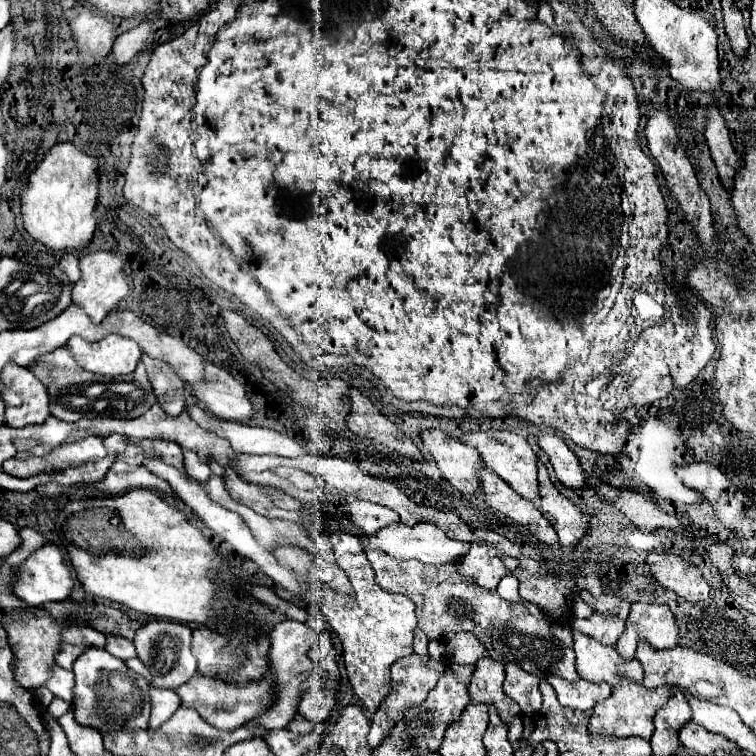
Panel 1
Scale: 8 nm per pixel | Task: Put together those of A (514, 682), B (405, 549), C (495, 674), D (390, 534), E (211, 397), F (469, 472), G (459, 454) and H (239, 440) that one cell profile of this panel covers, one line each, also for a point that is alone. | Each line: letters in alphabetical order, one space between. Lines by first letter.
A
B D
C
E
F G
H

